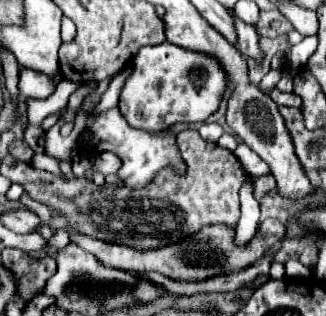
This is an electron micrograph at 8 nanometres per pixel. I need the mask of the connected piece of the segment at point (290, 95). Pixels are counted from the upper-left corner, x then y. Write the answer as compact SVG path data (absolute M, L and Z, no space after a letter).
M273 89L265 93L278 105L299 108L302 105L301 98L294 92L281 92L278 89Z

